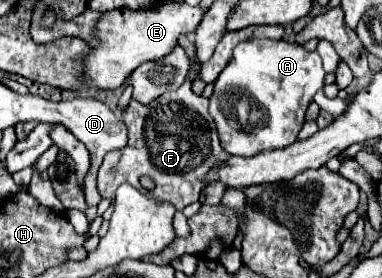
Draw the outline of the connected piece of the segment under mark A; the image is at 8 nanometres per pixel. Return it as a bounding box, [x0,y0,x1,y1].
[211,39,325,157]

